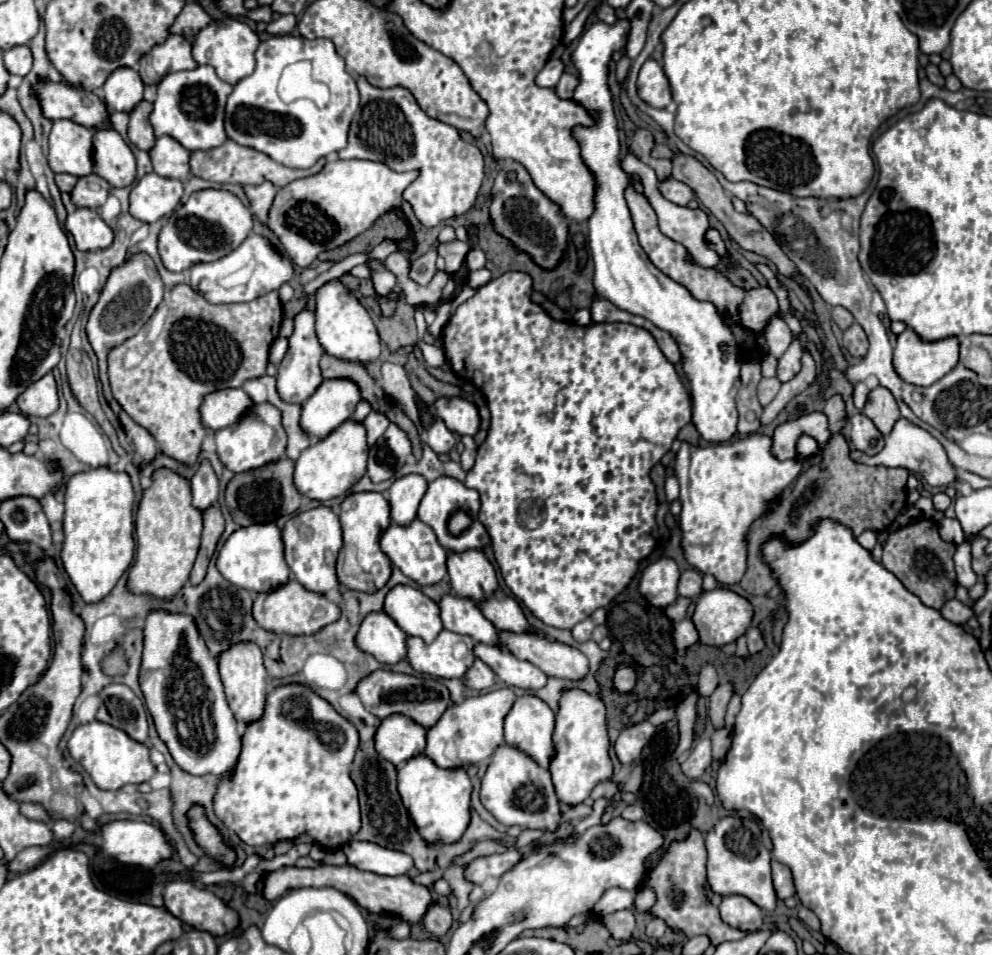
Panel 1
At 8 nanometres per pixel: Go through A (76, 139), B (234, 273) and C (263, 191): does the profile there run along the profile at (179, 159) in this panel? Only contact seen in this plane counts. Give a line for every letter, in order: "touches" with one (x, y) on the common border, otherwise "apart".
A: apart
B: apart
C: apart

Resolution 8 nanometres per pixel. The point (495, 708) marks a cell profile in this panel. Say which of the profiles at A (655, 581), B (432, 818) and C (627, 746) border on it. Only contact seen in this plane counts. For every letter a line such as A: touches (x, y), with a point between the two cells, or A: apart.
A: apart
B: touches (439, 766)
C: apart

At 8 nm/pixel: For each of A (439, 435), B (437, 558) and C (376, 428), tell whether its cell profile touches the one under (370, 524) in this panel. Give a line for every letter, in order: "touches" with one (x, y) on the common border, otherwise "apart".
A: apart
B: touches (381, 548)
C: apart

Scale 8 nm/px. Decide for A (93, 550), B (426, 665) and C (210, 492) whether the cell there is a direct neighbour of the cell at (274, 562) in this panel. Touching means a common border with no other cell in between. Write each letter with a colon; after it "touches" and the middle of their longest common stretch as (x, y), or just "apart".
A: apart
B: apart
C: apart

